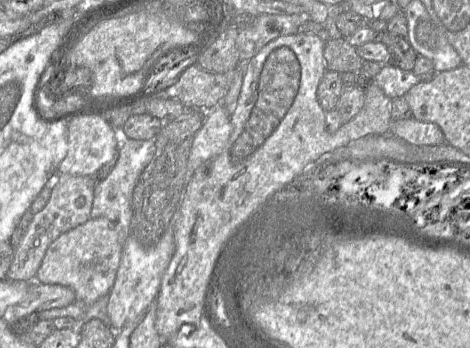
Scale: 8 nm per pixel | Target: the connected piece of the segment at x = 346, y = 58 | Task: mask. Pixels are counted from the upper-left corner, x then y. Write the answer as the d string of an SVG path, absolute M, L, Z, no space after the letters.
M345 38L330 39L325 42L324 59L327 70L338 73L359 72L363 59Z

